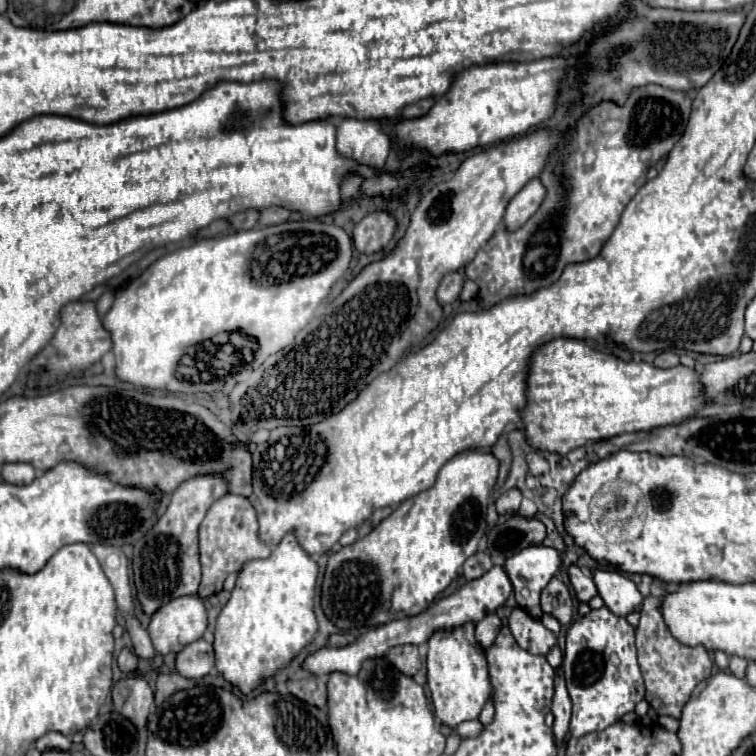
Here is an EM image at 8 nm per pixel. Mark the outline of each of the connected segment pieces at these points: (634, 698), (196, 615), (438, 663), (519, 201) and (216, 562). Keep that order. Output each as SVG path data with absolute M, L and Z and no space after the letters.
M607 607L589 611L575 621L567 631L567 647L563 657L563 671L573 703L569 733L583 737L587 733L603 731L619 721L625 713L645 697L645 685L637 663L635 631L625 617L611 613Z
M185 595L161 605L149 621L149 637L157 653L179 653L185 645L203 637L207 609L197 595Z
M467 623L459 629L437 631L429 639L427 651L427 687L431 691L435 719L449 727L457 727L463 721L477 719L485 699L491 697L491 681L487 677L487 659L481 645L475 641L475 625Z
M531 179L507 205L503 225L507 231L519 229L533 213L539 209L543 201L543 185L539 185L539 179Z
M227 493L211 505L201 527L199 527L199 551L201 551L201 569L203 579L199 585L199 597L207 599L213 593L223 589L223 581L229 573L237 573L243 567L243 561L269 557L269 545L259 537L257 513L247 497Z

